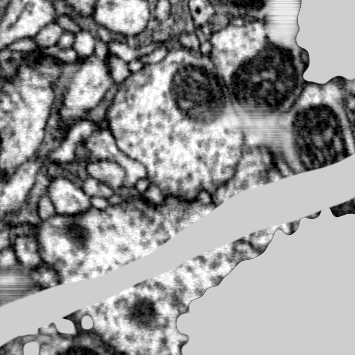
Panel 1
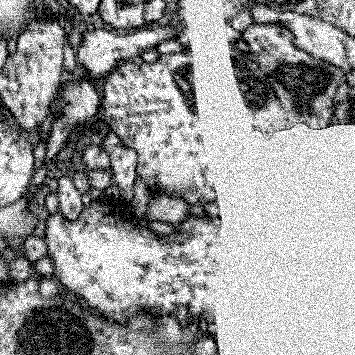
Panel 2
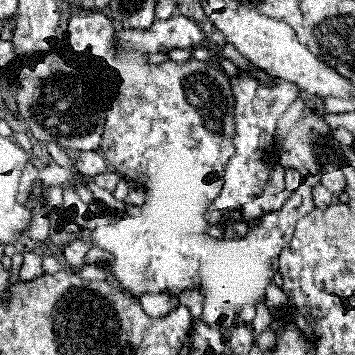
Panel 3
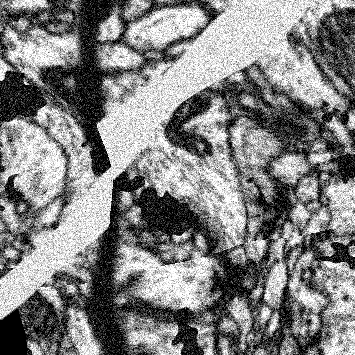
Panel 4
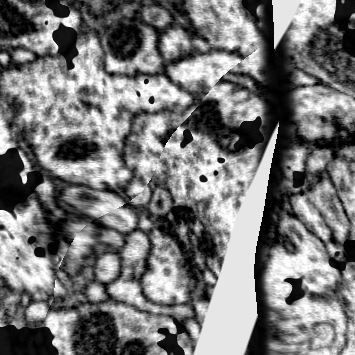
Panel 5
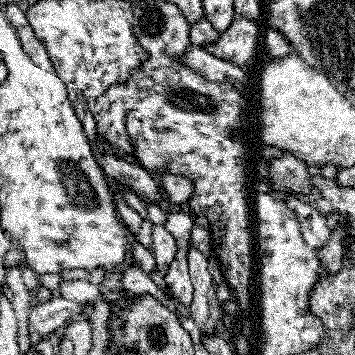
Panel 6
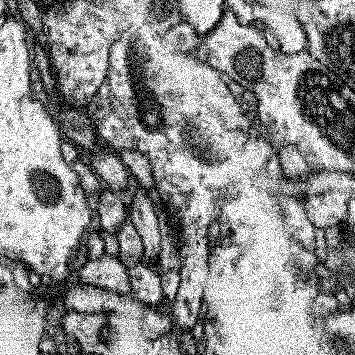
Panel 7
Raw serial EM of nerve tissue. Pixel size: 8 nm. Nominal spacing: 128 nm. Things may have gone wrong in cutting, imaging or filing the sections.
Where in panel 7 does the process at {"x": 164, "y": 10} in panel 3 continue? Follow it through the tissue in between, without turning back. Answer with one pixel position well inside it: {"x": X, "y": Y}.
{"x": 180, "y": 38}

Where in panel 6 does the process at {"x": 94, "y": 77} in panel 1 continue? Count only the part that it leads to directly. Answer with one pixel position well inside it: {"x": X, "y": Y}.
{"x": 280, "y": 93}

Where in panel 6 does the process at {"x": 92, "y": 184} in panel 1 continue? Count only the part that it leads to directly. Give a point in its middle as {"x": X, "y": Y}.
{"x": 176, "y": 188}

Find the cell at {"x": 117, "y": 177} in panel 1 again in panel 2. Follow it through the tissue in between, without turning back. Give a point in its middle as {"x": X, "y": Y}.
{"x": 95, "y": 158}

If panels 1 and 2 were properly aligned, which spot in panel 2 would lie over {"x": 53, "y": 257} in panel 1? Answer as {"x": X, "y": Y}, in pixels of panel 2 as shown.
{"x": 46, "y": 243}

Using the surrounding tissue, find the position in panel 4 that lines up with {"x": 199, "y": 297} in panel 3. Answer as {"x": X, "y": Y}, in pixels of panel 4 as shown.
{"x": 229, "y": 318}

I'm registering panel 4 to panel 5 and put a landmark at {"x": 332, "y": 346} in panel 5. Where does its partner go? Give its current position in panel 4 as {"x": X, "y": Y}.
{"x": 316, "y": 328}

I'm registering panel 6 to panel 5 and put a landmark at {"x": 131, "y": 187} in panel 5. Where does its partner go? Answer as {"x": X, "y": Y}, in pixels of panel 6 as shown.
{"x": 150, "y": 149}

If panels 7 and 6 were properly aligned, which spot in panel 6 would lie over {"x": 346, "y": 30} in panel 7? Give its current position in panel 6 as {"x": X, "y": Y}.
{"x": 338, "y": 21}

